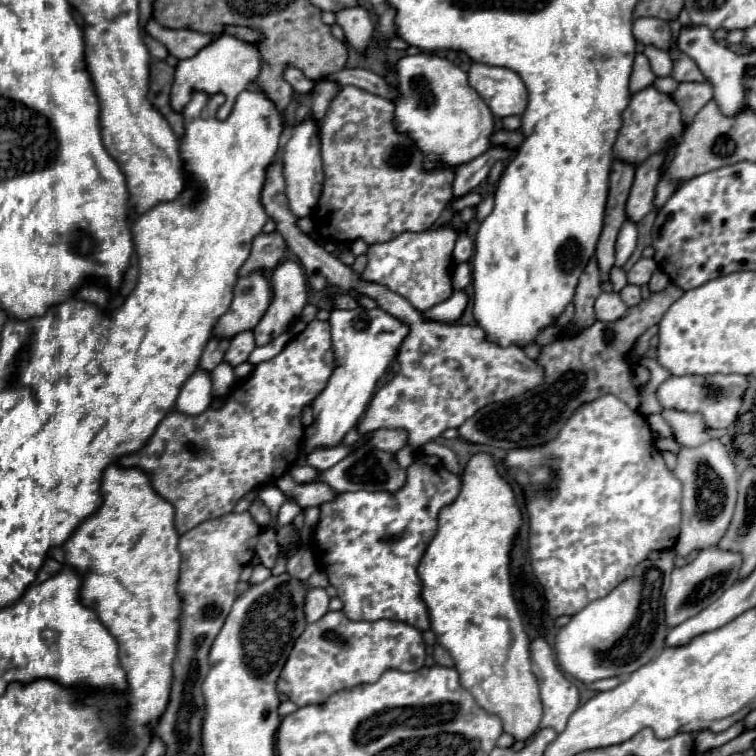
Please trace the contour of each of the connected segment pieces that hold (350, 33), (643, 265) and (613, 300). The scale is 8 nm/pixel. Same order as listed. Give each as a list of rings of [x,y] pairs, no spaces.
[[[363,7],[341,9],[337,13],[337,23],[343,27],[349,45],[363,55],[373,39],[373,21],[371,21],[367,9],[363,9]]]
[[[639,259],[633,265],[633,269],[627,273],[627,281],[633,285],[645,285],[645,283],[649,283],[655,269],[657,269],[655,259]]]
[[[601,293],[597,299],[595,299],[595,317],[597,321],[615,321],[619,317],[623,317],[623,313],[627,313],[627,305],[623,305],[621,297],[617,293]]]

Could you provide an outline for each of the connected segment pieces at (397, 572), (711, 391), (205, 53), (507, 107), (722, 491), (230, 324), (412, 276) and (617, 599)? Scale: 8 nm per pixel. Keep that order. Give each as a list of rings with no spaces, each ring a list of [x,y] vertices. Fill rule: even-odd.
[[[421,455],[407,469],[407,483],[397,493],[339,493],[335,501],[321,505],[313,551],[337,589],[347,617],[353,621],[403,621],[421,631],[429,629],[417,565],[437,531],[439,511],[451,505],[459,491],[457,475],[447,471],[437,457]]]
[[[683,375],[669,377],[657,389],[657,399],[665,409],[677,409],[685,413],[699,413],[707,427],[727,429],[739,415],[743,405],[743,393],[749,387],[749,379],[745,375]]]
[[[223,35],[217,41],[213,41],[211,45],[203,47],[195,57],[179,61],[177,71],[175,71],[175,83],[171,89],[171,107],[175,111],[183,111],[183,107],[191,99],[193,91],[223,93],[227,97],[227,101],[225,101],[225,105],[219,107],[217,117],[225,119],[229,115],[233,103],[235,103],[235,97],[243,89],[247,89],[251,85],[251,81],[257,79],[259,69],[261,69],[261,57],[253,45],[249,45],[247,41],[241,41],[233,35]]]
[[[473,63],[469,85],[483,97],[495,117],[521,115],[527,107],[527,89],[521,77],[505,67]]]
[[[707,439],[699,447],[681,447],[673,473],[683,483],[683,521],[675,551],[677,555],[687,557],[693,549],[715,547],[721,541],[733,517],[739,473],[721,439]]]
[[[253,271],[251,275],[239,277],[235,285],[235,297],[229,311],[215,325],[215,333],[227,333],[233,337],[243,329],[255,329],[263,313],[271,303],[271,285],[265,279],[263,271]]]
[[[439,225],[421,233],[405,231],[391,241],[373,243],[367,249],[367,267],[361,279],[385,285],[389,291],[405,297],[417,311],[427,311],[433,305],[451,297],[451,273],[453,273],[453,247],[459,233],[449,225]]]
[[[673,549],[653,553],[635,567],[631,579],[623,581],[607,597],[591,601],[571,617],[555,637],[557,661],[569,675],[583,683],[605,677],[627,677],[661,653],[665,635],[669,633],[663,621],[663,597],[671,583],[673,559]]]

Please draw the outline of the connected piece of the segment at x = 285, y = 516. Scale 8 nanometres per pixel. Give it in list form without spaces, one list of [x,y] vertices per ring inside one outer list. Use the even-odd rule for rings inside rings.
[[[287,497],[287,501],[283,503],[283,507],[281,507],[281,511],[279,511],[277,527],[279,527],[279,525],[289,525],[289,523],[295,519],[295,515],[297,515],[299,511],[301,511],[301,507],[295,503],[295,499]]]

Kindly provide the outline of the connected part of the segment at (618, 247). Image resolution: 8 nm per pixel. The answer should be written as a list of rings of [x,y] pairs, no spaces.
[[[625,219],[623,227],[619,229],[617,243],[615,243],[615,265],[617,267],[625,265],[625,261],[631,257],[635,245],[637,245],[637,227],[631,219]]]

